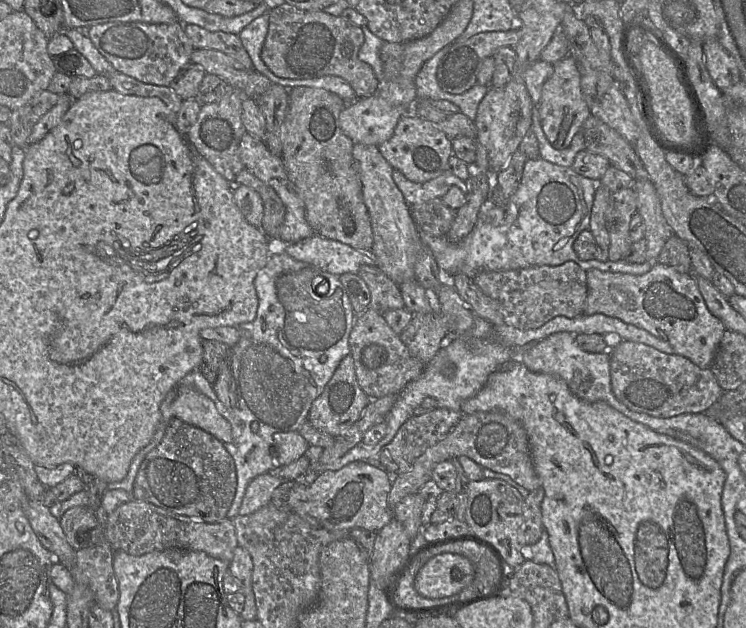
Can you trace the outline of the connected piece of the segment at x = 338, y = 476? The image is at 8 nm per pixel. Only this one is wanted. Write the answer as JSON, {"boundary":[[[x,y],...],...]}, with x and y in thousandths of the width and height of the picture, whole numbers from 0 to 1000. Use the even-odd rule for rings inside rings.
{"boundary":[[[472,736],[452,750],[433,750],[413,774],[414,820],[440,846],[483,841],[505,850],[527,825],[527,812],[520,804],[524,775],[523,755],[491,736]]]}

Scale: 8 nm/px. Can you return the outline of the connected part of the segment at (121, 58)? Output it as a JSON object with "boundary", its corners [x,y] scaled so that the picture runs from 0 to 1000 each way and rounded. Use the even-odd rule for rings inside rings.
{"boundary":[[[145,35],[121,43],[119,61],[134,86],[157,111],[189,131],[227,137],[260,80],[245,38]]]}

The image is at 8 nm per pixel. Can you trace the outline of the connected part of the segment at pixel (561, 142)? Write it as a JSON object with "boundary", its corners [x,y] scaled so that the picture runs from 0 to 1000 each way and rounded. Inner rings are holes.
{"boundary":[[[763,86],[741,104],[740,119],[731,129],[720,167],[723,191],[731,218],[748,239],[763,234],[771,213],[791,185],[777,135],[775,99]]]}

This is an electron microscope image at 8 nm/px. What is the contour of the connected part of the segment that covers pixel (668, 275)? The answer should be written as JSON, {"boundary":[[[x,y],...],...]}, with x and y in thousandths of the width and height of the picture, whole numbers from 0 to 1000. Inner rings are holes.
{"boundary":[[[878,417],[862,438],[790,428],[786,432],[786,452],[782,500],[807,498],[861,522],[895,545],[902,564],[922,570],[941,588],[952,586],[973,524],[949,494],[929,438]]]}

